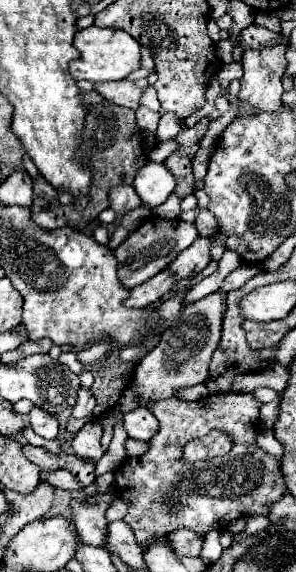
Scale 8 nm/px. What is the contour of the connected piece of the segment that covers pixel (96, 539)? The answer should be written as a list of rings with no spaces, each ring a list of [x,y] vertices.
[[[100,495],[92,503],[72,501],[72,523],[80,535],[80,543],[106,547],[108,535],[108,521],[104,517],[106,509],[110,507],[112,495]]]

